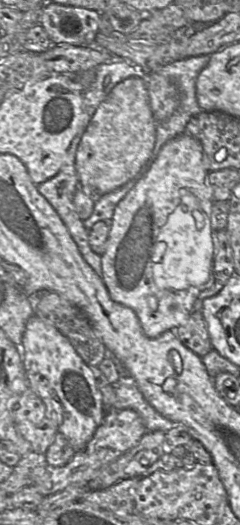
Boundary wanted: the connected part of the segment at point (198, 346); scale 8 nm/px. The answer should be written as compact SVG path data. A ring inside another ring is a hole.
M192 311L187 321L175 329L175 333L184 346L201 358L212 349L201 311Z

